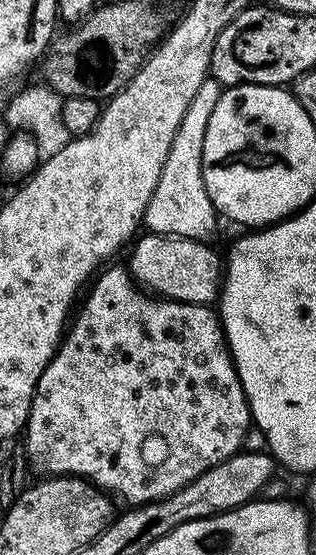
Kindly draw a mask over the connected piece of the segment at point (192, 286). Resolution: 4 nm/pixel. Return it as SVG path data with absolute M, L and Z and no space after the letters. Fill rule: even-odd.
M142 235L133 241L129 249L128 271L145 291L159 298L178 300L182 304L210 306L219 299L224 279L224 260L209 248L209 243L188 237Z

